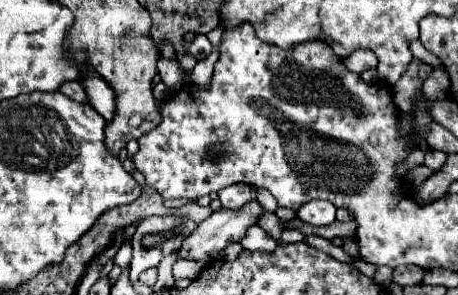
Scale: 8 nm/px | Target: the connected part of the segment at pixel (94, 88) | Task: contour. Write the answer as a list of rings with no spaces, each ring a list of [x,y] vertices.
[[[86,69],[86,73],[84,73],[84,89],[86,89],[90,105],[106,121],[110,121],[114,117],[114,111],[116,111],[116,107],[114,107],[114,91],[108,89],[108,85],[92,69]]]

